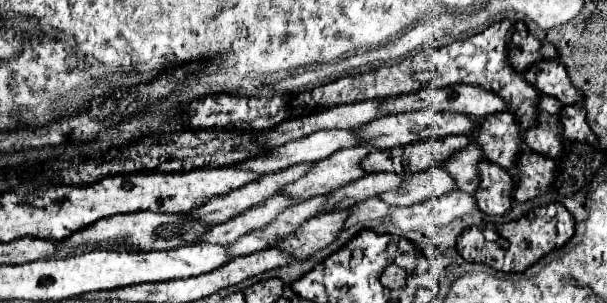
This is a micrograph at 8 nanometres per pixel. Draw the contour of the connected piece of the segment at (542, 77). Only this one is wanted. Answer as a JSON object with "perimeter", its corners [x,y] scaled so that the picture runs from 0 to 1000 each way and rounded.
{"perimeter":[[[916,198],[883,205],[883,218],[873,218],[873,231],[867,231],[863,257],[890,304],[923,330],[929,350],[959,330],[959,310],[942,284],[932,231]]]}

